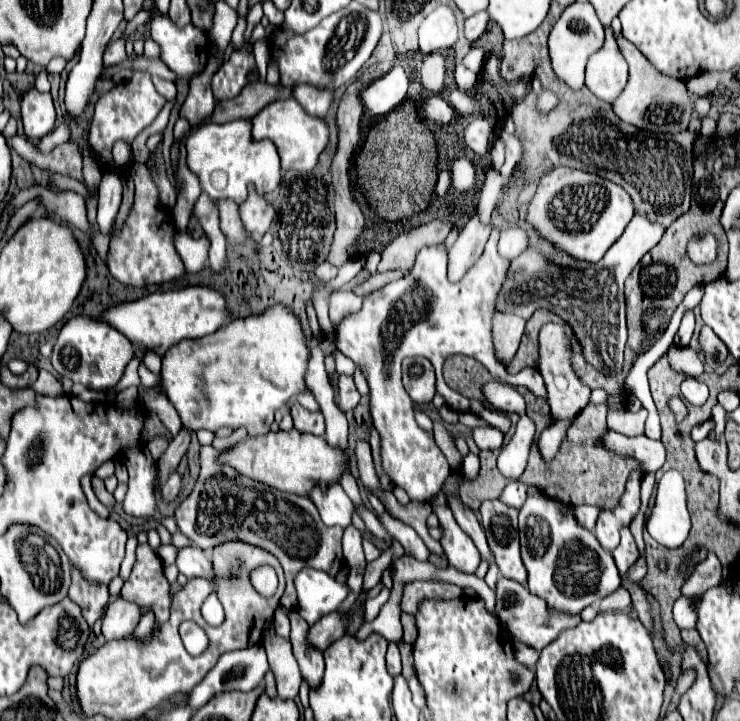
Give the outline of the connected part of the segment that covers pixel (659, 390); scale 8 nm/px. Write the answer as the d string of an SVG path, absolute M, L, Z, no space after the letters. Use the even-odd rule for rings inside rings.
M661 358L661 360L659 360L655 366L651 366L651 370L649 370L649 386L651 386L653 398L661 398L661 396L665 396L665 392L677 390L677 388L681 386L681 382L683 382L683 376L681 376L681 374L675 374L675 372L667 366L665 358Z

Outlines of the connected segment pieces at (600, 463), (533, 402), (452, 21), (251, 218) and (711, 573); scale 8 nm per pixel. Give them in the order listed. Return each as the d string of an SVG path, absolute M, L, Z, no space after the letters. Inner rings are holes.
M589 404L567 428L561 448L553 460L545 460L541 452L531 452L527 470L521 474L519 480L539 488L543 494L553 500L559 500L567 506L579 504L595 504L603 508L613 508L625 490L625 482L633 470L641 472L641 464L631 456L621 456L605 448L603 438L609 432L607 422L607 406L605 404Z
M517 388L517 390L519 390L519 394L525 398L525 402L527 402L525 412L527 412L527 416L529 416L529 418L533 418L533 420L535 420L537 430L545 430L545 428L553 426L553 422L555 422L555 420L551 418L549 406L547 406L543 400L537 400L531 392L525 392L525 388Z
M437 6L419 28L419 52L433 54L433 52L447 52L459 40L459 28L455 10L451 6Z
M253 186L249 188L247 200L239 206L239 212L253 240L261 240L277 218L277 210L273 208L273 204L265 196L261 196Z
M709 554L707 560L699 562L695 566L695 570L691 572L691 576L685 580L681 594L683 596L701 596L701 592L705 592L721 582L721 572L723 572L721 562L717 560L717 556Z

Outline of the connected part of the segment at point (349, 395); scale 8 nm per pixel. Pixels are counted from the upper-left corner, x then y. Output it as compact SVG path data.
M341 374L339 376L339 406L341 406L341 410L343 412L353 410L359 404L359 398L361 398L361 394L355 388L353 376Z

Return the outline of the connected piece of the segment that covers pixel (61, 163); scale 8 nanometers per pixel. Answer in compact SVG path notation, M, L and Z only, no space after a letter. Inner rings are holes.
M14 135L8 138L9 147L13 148L27 162L35 164L41 170L61 172L69 178L81 180L81 146L73 140L55 146L51 152L41 152L37 144L33 144L24 135ZM25 142L25 144L23 144Z

